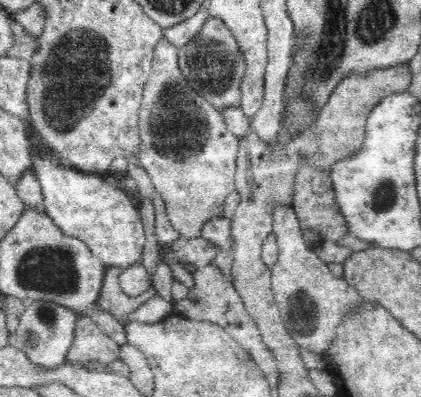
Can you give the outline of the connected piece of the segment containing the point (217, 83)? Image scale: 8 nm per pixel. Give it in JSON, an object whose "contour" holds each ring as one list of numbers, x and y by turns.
{"contour":[[208,17,202,30,178,51,179,68,188,85,217,111,241,106,242,78,245,74,244,53,236,37,220,18]]}

